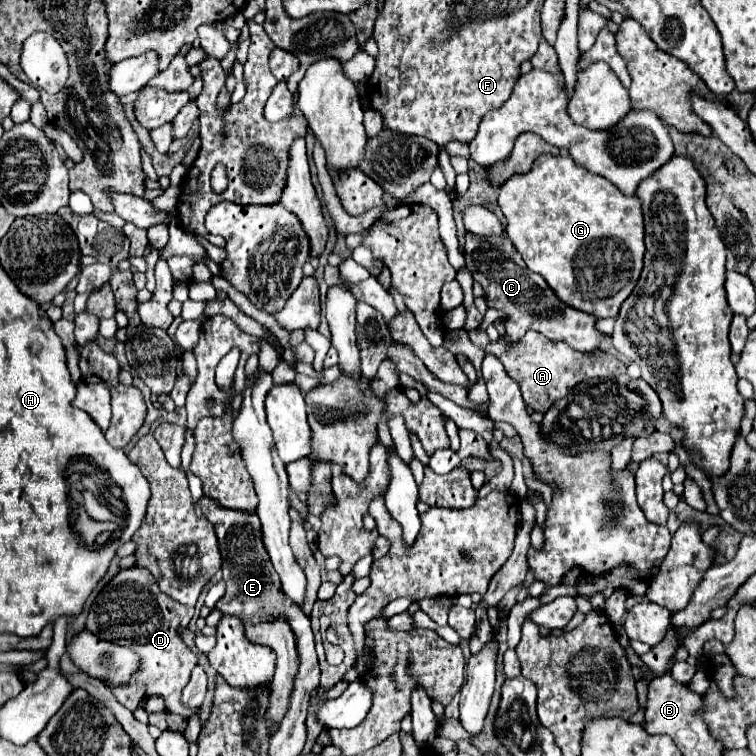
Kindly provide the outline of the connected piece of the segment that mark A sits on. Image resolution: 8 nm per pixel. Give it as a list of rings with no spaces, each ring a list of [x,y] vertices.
[[[529,331],[521,341],[509,343],[509,345],[505,345],[505,341],[499,337],[499,341],[489,343],[485,347],[485,353],[501,359],[509,377],[517,381],[525,403],[533,411],[541,411],[541,413],[547,411],[557,399],[563,399],[583,379],[617,377],[625,373],[625,363],[621,363],[617,357],[601,349],[593,353],[579,353],[571,349],[567,343],[555,343],[537,331]]]

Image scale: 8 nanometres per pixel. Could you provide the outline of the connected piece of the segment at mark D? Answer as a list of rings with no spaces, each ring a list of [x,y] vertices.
[[[129,567],[121,569],[95,597],[85,629],[97,635],[99,639],[129,647],[139,655],[139,669],[131,679],[123,685],[107,685],[111,693],[123,703],[127,709],[135,711],[137,703],[151,695],[161,695],[165,699],[167,711],[179,713],[185,719],[199,711],[189,709],[179,703],[183,687],[189,683],[191,671],[197,663],[197,655],[185,645],[181,637],[181,629],[185,629],[193,617],[193,607],[175,603],[169,595],[159,591],[155,577],[143,567]]]

